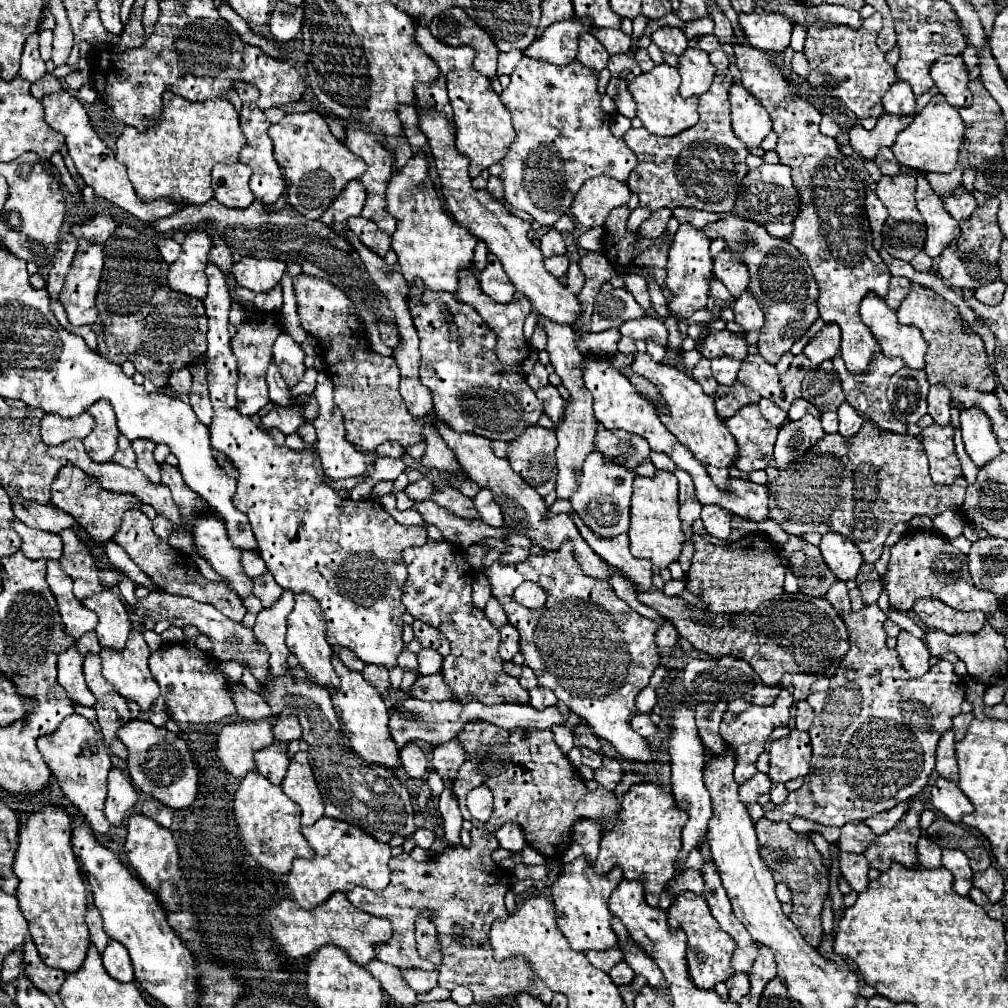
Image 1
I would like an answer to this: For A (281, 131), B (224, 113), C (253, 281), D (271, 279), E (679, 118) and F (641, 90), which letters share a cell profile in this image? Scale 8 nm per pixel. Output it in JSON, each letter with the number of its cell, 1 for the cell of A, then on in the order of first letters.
{"A":1,"B":2,"C":3,"D":3,"E":4,"F":4}

